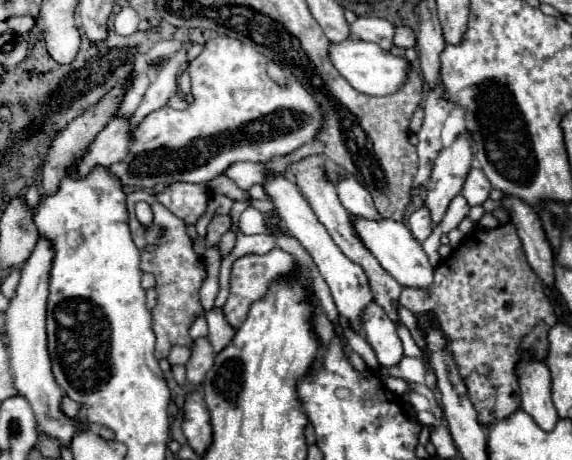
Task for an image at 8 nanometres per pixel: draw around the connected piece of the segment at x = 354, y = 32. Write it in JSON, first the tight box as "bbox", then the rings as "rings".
{"bbox":[351,18,395,50],"rings":[[[357,18],[351,24],[351,36],[367,42],[375,42],[385,50],[393,48],[395,26],[385,18]]]}

